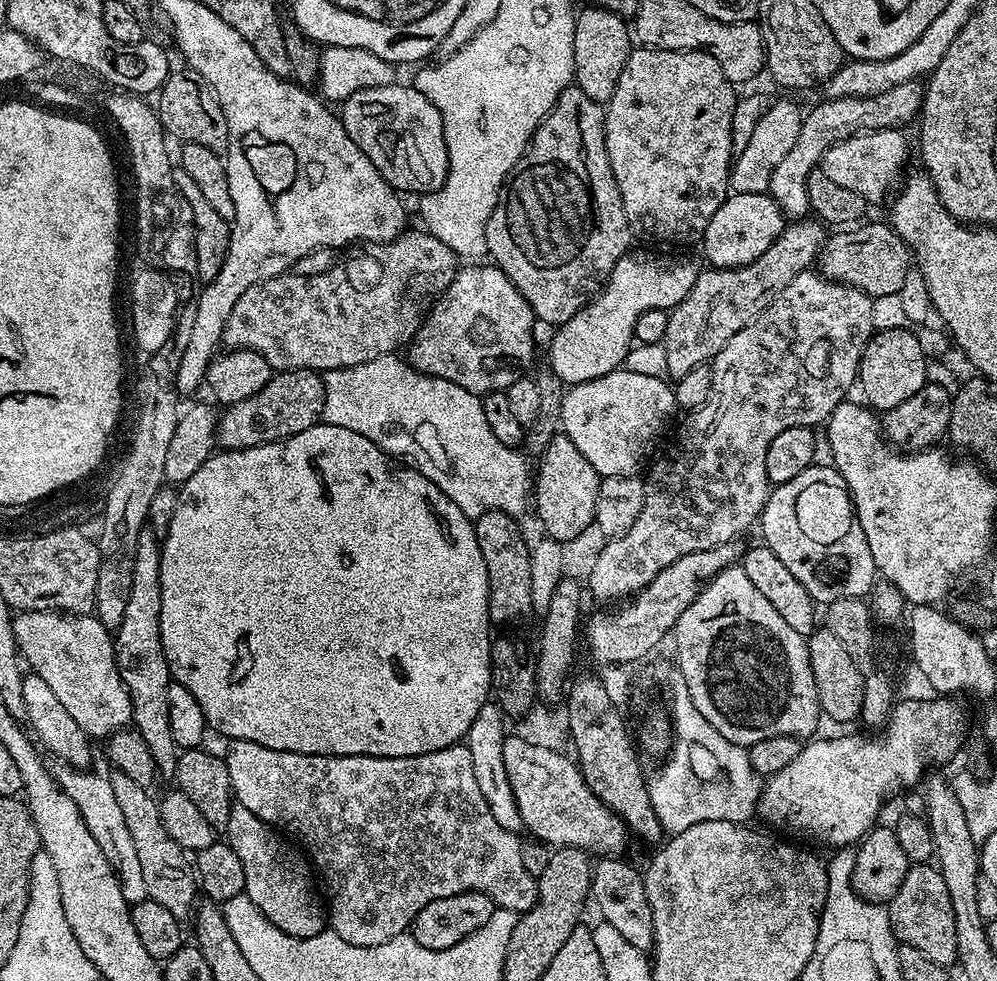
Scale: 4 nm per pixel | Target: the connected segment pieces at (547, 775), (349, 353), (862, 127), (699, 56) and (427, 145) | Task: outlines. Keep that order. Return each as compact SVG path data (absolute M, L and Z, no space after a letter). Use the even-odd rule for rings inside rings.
M515 734L504 742L502 758L514 786L520 817L535 839L561 848L580 848L596 858L620 856L630 841L628 827L590 790L579 763L563 751L534 746Z
M405 230L385 244L370 244L361 247L356 250L361 250L361 252L354 253L349 260L341 259L330 270L326 270L326 274L314 274L313 276L307 274L301 274L301 276L285 274L270 278L266 282L252 284L250 290L246 290L246 294L242 294L238 298L237 304L234 305L234 310L230 310L230 318L226 322L226 330L222 341L223 347L228 350L248 349L257 352L276 372L289 372L290 370L302 370L305 368L321 374L330 370L338 370L339 368L362 366L362 362L370 362L379 356L387 356L403 349L411 344L412 338L416 335L424 317L428 315L432 305L439 300L440 295L446 290L446 286L450 286L450 282L454 282L458 271L458 257L456 253L450 250L450 246L446 246L446 242L438 242L438 238L434 238L427 230L419 231L411 232L411 230Z
M919 79L902 82L898 86L894 86L890 90L886 90L877 96L847 96L846 98L824 98L821 104L813 106L809 112L801 119L800 133L794 142L790 154L786 154L786 158L782 158L782 162L778 162L774 174L770 174L770 186L768 187L768 195L773 196L778 202L778 206L783 210L785 217L788 218L804 218L809 215L808 199L806 198L806 178L810 178L810 174L819 165L820 160L826 154L826 150L830 146L834 146L840 140L845 140L848 136L855 136L858 132L871 130L874 128L900 128L917 119L920 111L920 104L924 100L924 84Z
M633 47L626 58L626 66L618 77L618 87L608 99L604 114L604 137L606 138L606 154L610 158L610 170L614 170L614 182L618 182L618 194L622 194L622 206L626 210L626 218L633 233L637 237L645 236L648 240L657 240L660 244L692 244L703 241L706 226L710 226L710 218L714 218L714 210L722 206L722 202L730 195L730 173L734 163L732 154L732 131L730 122L734 118L734 106L738 99L737 89L722 74L722 66L714 62L714 58L705 52L675 52L669 48Z
M397 82L390 86L374 86L358 90L350 94L348 100L343 101L341 108L344 109L339 109L338 115L354 146L358 146L358 150L362 150L362 154L366 154L370 162L374 162L378 174L386 178L390 187L401 194L436 192L446 182L448 173L448 151L442 130L442 114L438 106L434 106L434 102L430 102L430 98L426 98L417 88L411 86L403 88L402 84Z

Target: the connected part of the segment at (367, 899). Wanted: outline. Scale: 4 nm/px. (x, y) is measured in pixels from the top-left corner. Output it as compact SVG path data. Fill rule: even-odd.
M234 740L227 746L228 753L223 753L222 759L230 774L235 803L246 806L250 814L258 814L258 818L262 818L262 822L266 822L269 828L279 830L303 849L322 881L322 892L326 897L327 923L331 931L336 932L338 938L342 938L342 942L367 948L390 942L390 938L403 936L411 929L412 919L418 914L418 910L422 910L438 898L450 898L463 892L486 894L495 902L497 908L505 908L517 914L529 912L535 906L537 877L532 876L530 870L526 870L526 866L522 866L521 837L498 826L494 814L490 814L490 806L486 806L486 798L482 798L482 790L478 790L478 781L474 779L470 750L463 743L451 744L449 748L421 756L311 756L270 750L266 746L258 746L258 742L249 740Z

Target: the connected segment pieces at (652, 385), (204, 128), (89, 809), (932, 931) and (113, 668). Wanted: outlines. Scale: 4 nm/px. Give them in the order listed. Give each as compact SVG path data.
M617 370L602 378L571 385L562 398L560 427L563 435L568 436L574 446L578 446L578 451L586 457L586 462L590 462L590 466L594 466L594 470L602 478L637 475L641 471L639 468L643 469L649 457L657 451L656 439L663 434L668 419L678 412L673 385L667 383L669 381L664 378L649 378L646 374Z
M180 66L180 69L169 71L166 82L160 87L158 93L158 111L160 121L165 133L173 141L186 144L206 146L206 150L224 154L228 150L228 127L226 118L222 114L222 106L218 98L210 90L210 86L204 83L202 74L198 74L193 68Z
M60 764L54 772L57 782L74 798L74 806L78 806L78 814L82 814L82 822L86 822L86 830L94 834L94 842L102 849L102 854L110 862L120 879L122 894L127 898L129 905L137 904L148 899L146 894L146 881L142 875L142 865L138 863L138 853L134 850L134 841L130 838L130 830L126 826L124 815L114 798L114 790L110 786L108 776L99 776L96 770L71 768L69 764Z
M931 863L912 864L906 878L902 878L902 886L898 886L898 894L894 894L886 907L892 933L900 944L922 950L926 958L939 964L957 963L954 906L950 902L950 890L946 890L946 878L942 878L939 868Z
M20 612L12 621L12 629L14 630L14 638L16 646L20 649L21 657L26 661L27 667L31 669L35 675L42 678L42 682L50 685L51 692L58 697L58 702L62 702L62 707L74 717L74 722L78 722L78 726L82 726L82 730L89 738L107 738L127 729L132 724L132 703L130 702L130 694L128 687L122 682L120 671L116 665L116 645L114 643L113 633L106 626L102 626L102 622L95 614L65 614L63 612Z

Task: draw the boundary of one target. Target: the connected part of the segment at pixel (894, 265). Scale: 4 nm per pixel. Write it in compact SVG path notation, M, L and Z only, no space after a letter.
M861 223L851 230L836 230L827 237L818 257L818 271L828 280L857 288L873 298L902 290L910 269L910 249L887 223Z

